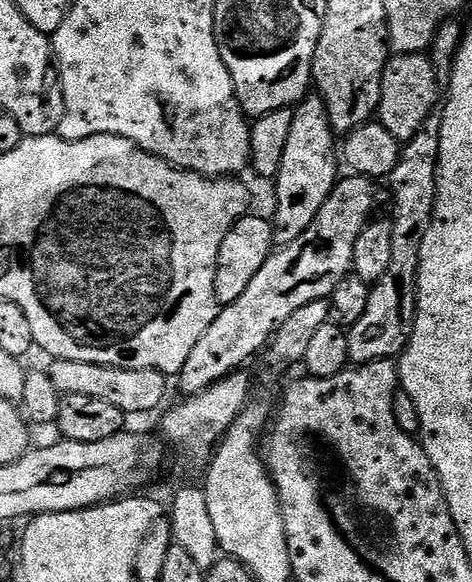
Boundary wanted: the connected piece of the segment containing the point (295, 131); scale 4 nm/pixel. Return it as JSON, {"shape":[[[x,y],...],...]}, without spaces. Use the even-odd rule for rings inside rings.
{"shape":[[[308,94],[306,99],[293,108],[293,125],[289,125],[289,138],[285,144],[285,153],[281,157],[281,169],[275,174],[275,242],[282,245],[297,241],[313,217],[321,213],[321,205],[335,190],[340,178],[341,159],[337,154],[337,133],[331,128],[329,113],[318,94]],[[336,139],[336,143],[335,143]]]}

